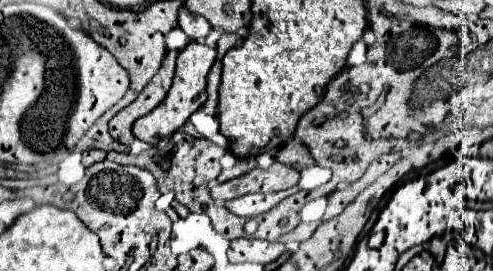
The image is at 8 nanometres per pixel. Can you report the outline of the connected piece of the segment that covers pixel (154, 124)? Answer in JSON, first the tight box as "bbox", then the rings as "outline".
{"bbox":[133,42,217,146],"outline":[[[189,42],[177,56],[177,68],[175,68],[175,76],[173,76],[173,86],[167,94],[167,98],[157,106],[153,108],[149,114],[141,116],[135,124],[133,124],[133,134],[135,138],[155,146],[161,138],[167,138],[171,136],[173,132],[177,132],[187,120],[189,116],[205,104],[207,100],[207,74],[215,62],[215,56],[217,52],[213,48],[209,48],[207,44],[199,44],[199,42]]]}

